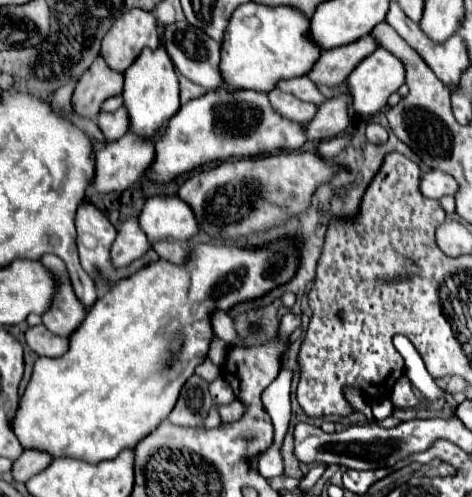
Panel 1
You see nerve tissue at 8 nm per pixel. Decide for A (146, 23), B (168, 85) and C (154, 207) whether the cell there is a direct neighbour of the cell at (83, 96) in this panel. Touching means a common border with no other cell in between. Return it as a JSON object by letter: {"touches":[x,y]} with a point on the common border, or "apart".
{"A":{"touches":[109,66]},"B":{"touches":[123,84]},"C":"apart"}

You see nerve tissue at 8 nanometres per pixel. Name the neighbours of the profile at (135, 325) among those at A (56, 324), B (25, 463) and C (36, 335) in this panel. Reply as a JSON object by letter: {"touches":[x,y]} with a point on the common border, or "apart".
{"A":{"touches":[81,323]},"B":{"touches":[40,450]},"C":{"touches":[56,356]}}

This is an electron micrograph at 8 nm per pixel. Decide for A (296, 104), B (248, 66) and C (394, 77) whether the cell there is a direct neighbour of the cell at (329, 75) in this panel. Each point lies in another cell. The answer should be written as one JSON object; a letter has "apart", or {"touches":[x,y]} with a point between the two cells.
{"A":"apart","B":{"touches":[314,63]},"C":{"touches":[360,62]}}

